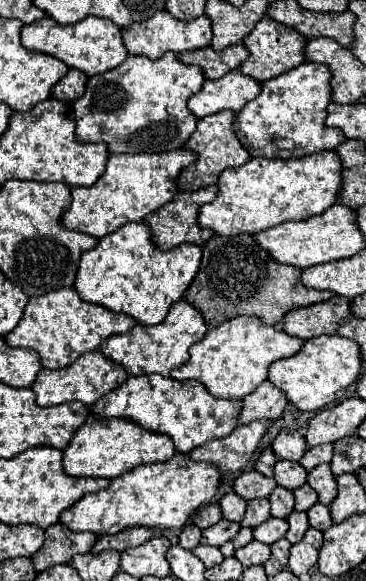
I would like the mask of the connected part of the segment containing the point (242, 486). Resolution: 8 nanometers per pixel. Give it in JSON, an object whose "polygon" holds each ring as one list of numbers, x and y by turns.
{"polygon":[[245,471,235,479,233,491,237,495,241,495,243,499,251,501,251,499,257,499,257,497,269,497,275,487,277,487,275,479,269,479,261,473,257,473,257,471]]}

